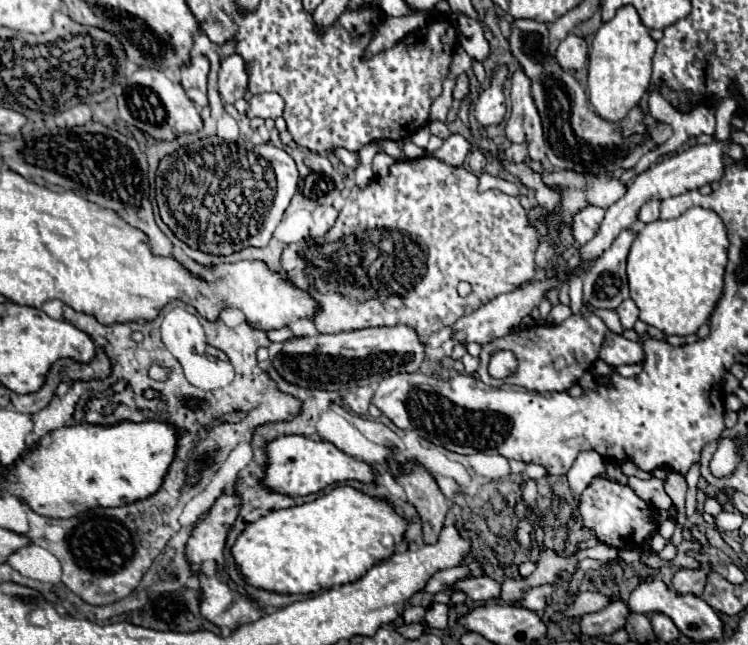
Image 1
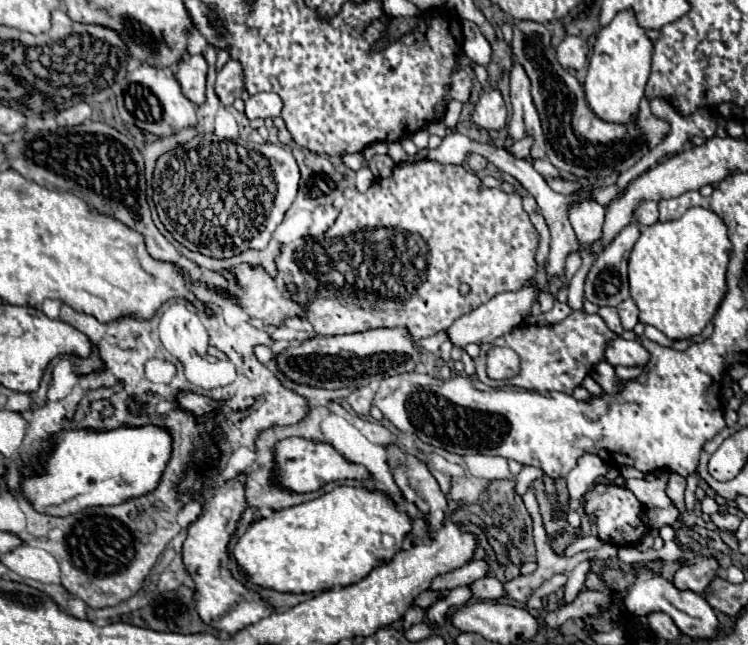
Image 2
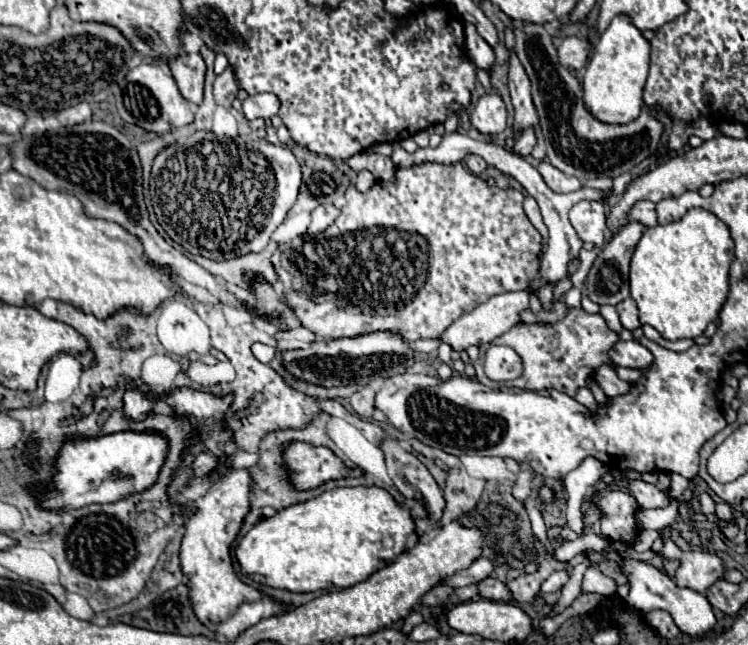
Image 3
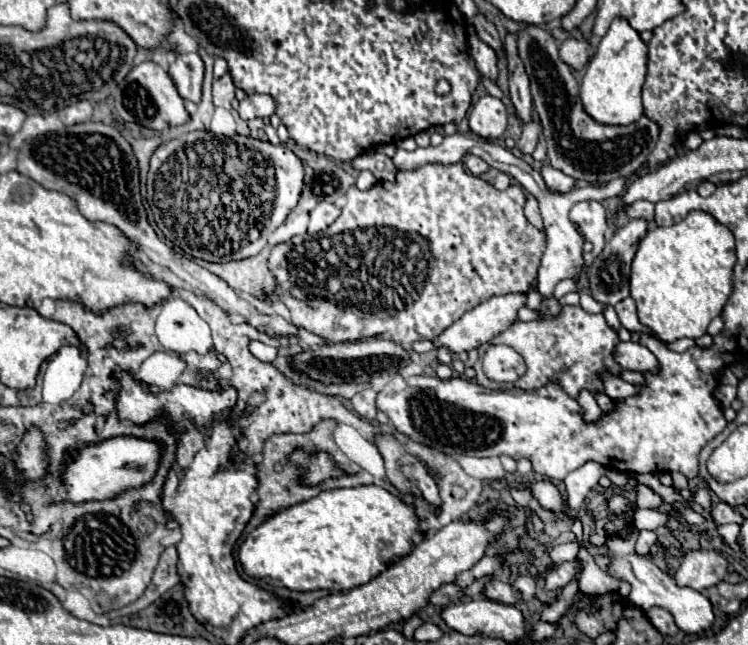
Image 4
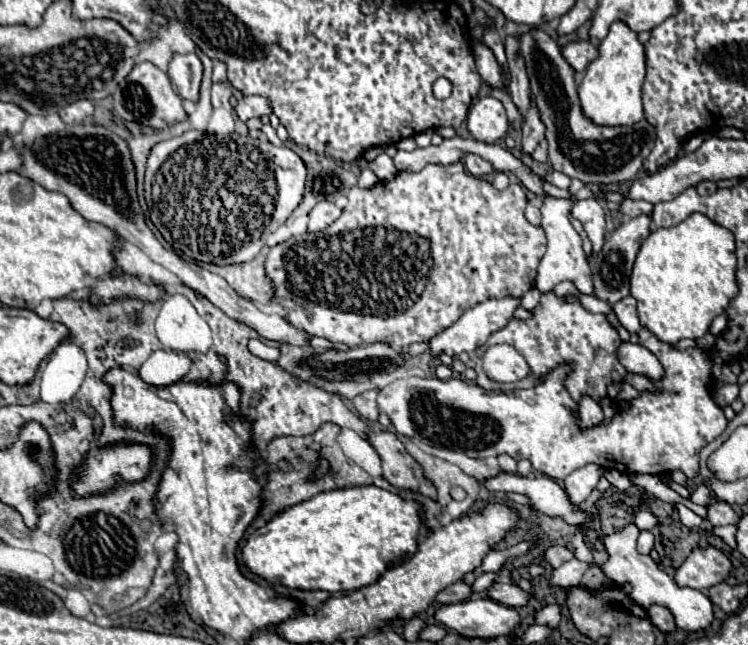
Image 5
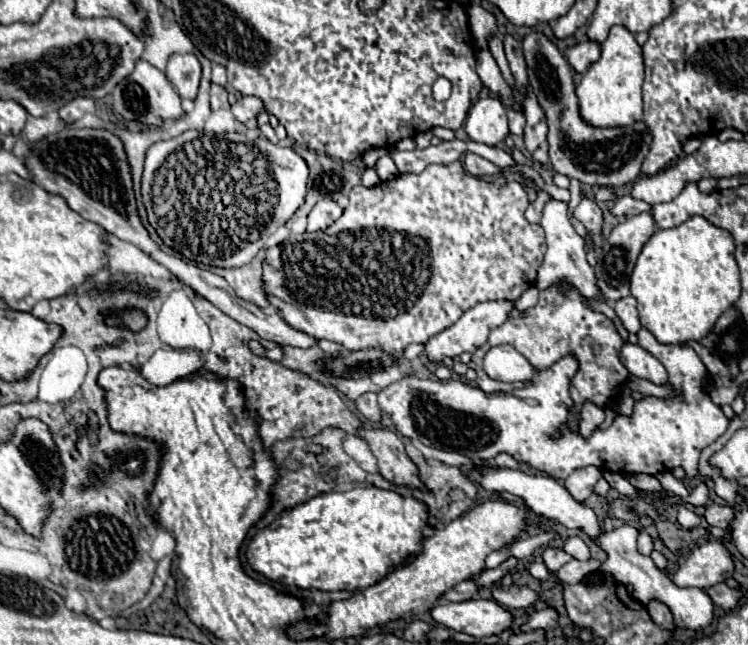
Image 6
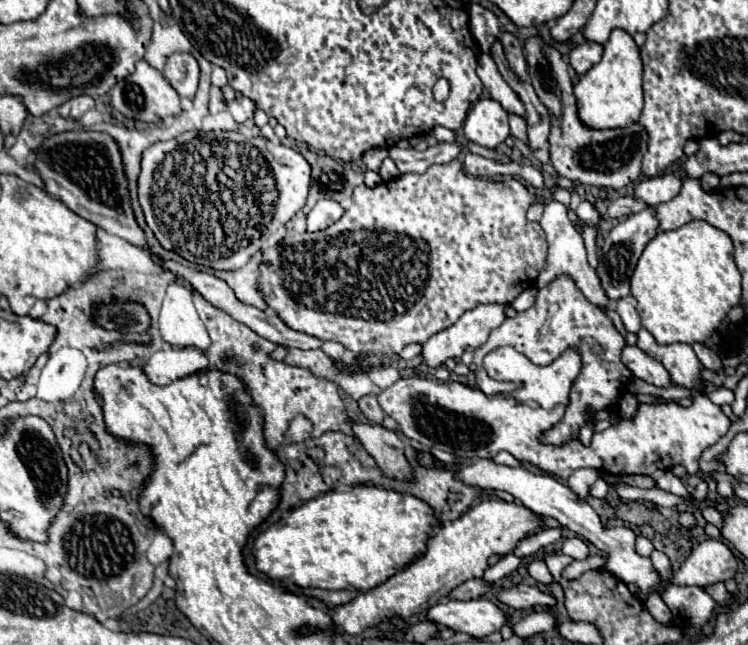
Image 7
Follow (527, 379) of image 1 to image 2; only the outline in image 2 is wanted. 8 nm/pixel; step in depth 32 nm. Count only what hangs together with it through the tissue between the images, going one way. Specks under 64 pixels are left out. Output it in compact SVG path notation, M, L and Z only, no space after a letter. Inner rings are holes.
M572 310L568 318L564 318L558 324L552 326L538 326L538 324L520 324L512 332L504 334L502 338L496 338L492 344L480 346L480 356L476 360L476 376L480 382L500 388L502 382L486 378L486 352L492 346L508 346L520 356L520 374L512 380L506 380L508 386L524 388L526 390L543 392L559 391L572 394L576 386L582 384L582 380L592 372L592 368L600 362L604 362L604 352L608 344L616 338L616 334L606 326L606 322L598 314L586 314L584 310Z

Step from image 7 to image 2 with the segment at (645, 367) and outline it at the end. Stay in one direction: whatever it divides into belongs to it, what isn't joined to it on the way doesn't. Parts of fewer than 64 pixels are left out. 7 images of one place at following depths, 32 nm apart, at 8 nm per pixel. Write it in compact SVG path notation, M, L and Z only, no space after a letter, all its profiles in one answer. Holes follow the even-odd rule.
M616 338L614 342L610 342L610 346L606 348L606 360L612 366L646 366L650 360L650 352L638 342L638 340L624 340L624 338Z

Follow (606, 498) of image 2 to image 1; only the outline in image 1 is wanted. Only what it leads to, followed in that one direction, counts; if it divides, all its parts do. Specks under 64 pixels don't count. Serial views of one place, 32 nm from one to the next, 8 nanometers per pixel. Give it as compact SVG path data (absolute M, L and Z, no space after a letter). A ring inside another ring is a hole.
M602 476L594 478L580 498L580 516L584 526L594 530L594 536L600 542L606 542L614 548L638 548L648 536L652 536L656 530L652 512L652 506L640 500L630 486L622 486Z

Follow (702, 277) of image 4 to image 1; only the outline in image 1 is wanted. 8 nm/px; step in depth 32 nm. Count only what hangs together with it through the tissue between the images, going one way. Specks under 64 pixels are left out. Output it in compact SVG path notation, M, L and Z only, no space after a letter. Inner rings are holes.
M690 208L680 218L640 226L628 254L630 296L640 308L640 320L668 336L690 336L706 324L724 290L728 236L714 210Z

